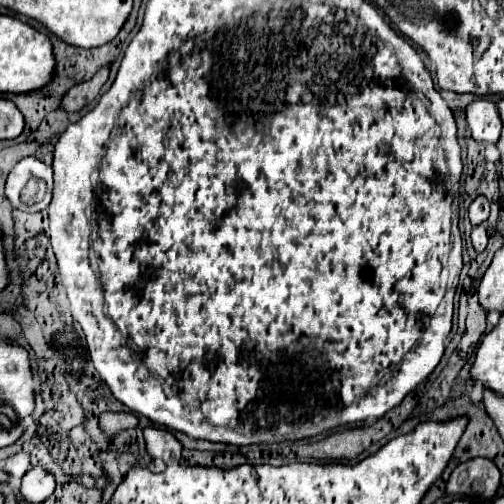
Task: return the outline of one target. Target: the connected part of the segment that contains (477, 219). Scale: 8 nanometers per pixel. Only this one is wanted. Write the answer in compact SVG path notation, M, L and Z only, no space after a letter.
M478 195L470 207L468 207L468 217L470 217L470 223L472 225L480 225L488 219L488 213L490 213L490 203L484 195Z

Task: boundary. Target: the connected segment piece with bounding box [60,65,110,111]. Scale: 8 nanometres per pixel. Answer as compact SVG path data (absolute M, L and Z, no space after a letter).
M110 65L106 67L100 67L100 71L96 71L96 75L84 83L78 83L76 87L72 87L64 99L62 99L62 107L66 111L78 111L82 109L84 105L88 105L90 101L94 101L94 97L100 93L100 87L106 83L108 79L108 73L110 73Z

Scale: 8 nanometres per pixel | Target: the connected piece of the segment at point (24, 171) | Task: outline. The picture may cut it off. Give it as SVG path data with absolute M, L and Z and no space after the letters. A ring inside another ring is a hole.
M24 157L22 161L16 163L16 167L10 171L6 179L6 197L14 209L20 209L26 213L36 213L46 209L52 197L52 167L36 157ZM32 179L40 179L46 183L46 195L42 201L28 205L22 201L22 191L28 187Z

